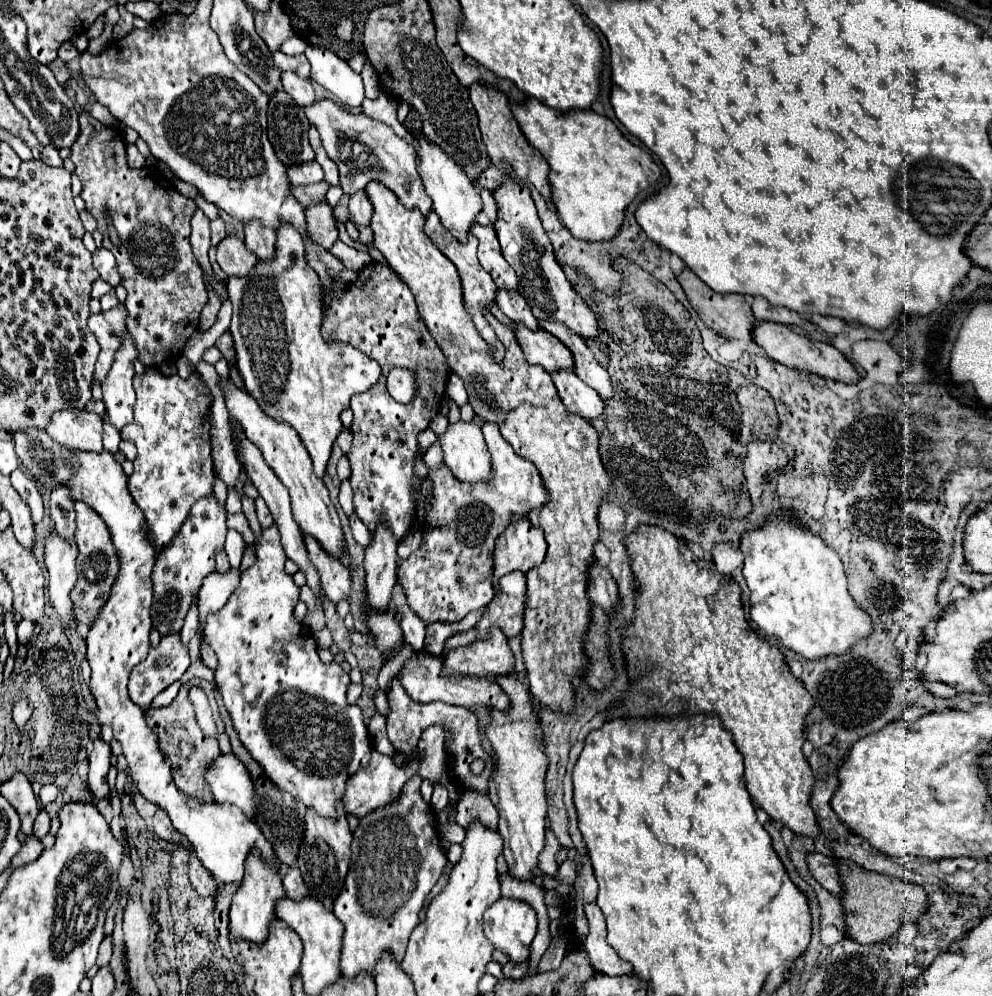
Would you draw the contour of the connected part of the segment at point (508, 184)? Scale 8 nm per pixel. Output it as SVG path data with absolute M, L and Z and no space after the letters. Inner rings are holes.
M504 180L504 184L498 190L494 190L494 200L498 204L498 220L494 228L502 246L502 254L516 270L520 280L518 292L522 292L522 298L530 304L534 316L538 320L562 322L580 338L594 340L594 336L598 336L596 316L584 304L584 300L574 292L564 270L558 266L552 244L536 214L536 206L530 196L530 190L526 186L518 186L512 180Z

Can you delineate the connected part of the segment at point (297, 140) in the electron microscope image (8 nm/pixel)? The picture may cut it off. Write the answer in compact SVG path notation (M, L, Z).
M278 90L268 104L268 138L286 168L314 160L314 150L308 144L308 128L310 122L304 110L292 104L286 92Z

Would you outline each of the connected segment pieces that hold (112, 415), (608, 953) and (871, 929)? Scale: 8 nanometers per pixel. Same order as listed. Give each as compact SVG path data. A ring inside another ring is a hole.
M124 334L122 342L124 344L114 358L112 370L102 384L108 420L118 430L122 430L126 424L130 424L130 420L134 420L132 418L132 406L136 402L134 388L132 388L132 376L134 376L132 362L136 360L138 354L136 354L136 348L134 348L128 334Z
M586 904L586 918L590 924L590 934L584 940L578 940L578 948L586 950L592 966L608 976L628 976L634 974L628 962L624 962L610 944L606 944L606 922L598 904Z
M838 860L840 880L844 884L842 904L846 910L848 936L860 944L880 944L892 938L904 920L916 922L926 914L928 892L920 884L908 884L894 876L884 876L878 872L864 870L852 860Z

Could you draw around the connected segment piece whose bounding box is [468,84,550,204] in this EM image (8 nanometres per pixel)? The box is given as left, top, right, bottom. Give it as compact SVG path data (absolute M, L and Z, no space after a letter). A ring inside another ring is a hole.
M472 84L468 88L468 92L470 92L470 102L476 108L476 114L480 120L480 132L484 136L484 144L486 144L486 150L488 150L492 164L498 168L502 164L508 164L520 180L530 182L544 196L544 200L550 204L550 182L548 182L550 168L546 164L546 158L534 146L528 144L526 136L522 134L512 110L510 110L508 98L502 92L494 90L494 88L486 88L482 84Z

